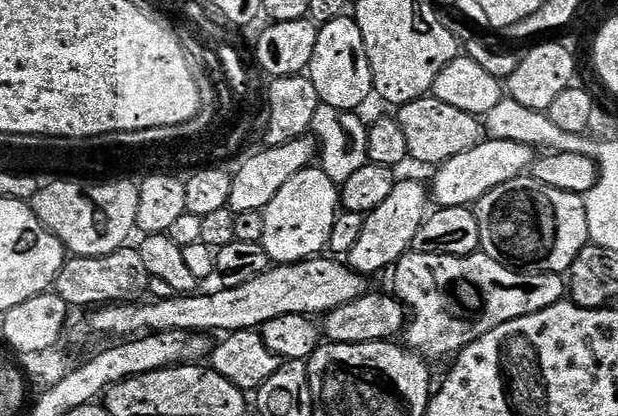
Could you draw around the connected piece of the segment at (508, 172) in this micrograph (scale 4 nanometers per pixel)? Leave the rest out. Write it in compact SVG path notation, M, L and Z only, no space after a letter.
M486 137L475 148L467 148L467 152L459 152L459 156L451 156L440 163L432 171L431 198L438 207L467 206L476 207L477 201L491 188L499 188L499 184L507 184L507 180L522 177L532 167L535 157L534 147L515 140L495 140Z

